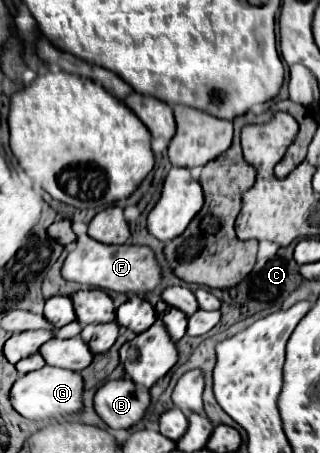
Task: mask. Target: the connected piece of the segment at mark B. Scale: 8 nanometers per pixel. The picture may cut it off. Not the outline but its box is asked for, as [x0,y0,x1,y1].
[95,378,149,428]

